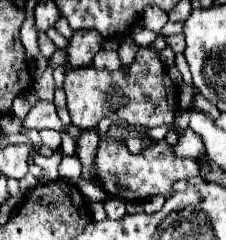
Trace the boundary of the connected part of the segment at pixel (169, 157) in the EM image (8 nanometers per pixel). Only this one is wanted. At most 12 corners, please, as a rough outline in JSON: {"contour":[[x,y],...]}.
{"contour":[[105,139],[97,147],[103,191],[125,201],[169,195],[199,175],[167,141],[141,155]]}

